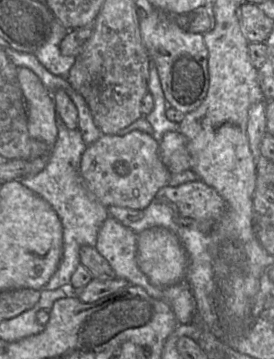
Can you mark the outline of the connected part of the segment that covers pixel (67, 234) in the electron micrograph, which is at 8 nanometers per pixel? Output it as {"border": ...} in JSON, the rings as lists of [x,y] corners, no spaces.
{"border":[[[57,112],[56,124],[58,136],[53,145],[48,164],[38,174],[32,177],[22,177],[19,180],[52,206],[62,224],[62,256],[54,274],[44,285],[44,288],[48,290],[69,285],[71,276],[80,263],[80,248],[85,245],[95,247],[99,228],[109,216],[107,207],[102,205],[88,190],[80,174],[81,157],[88,146],[83,140],[80,130],[78,128],[68,129]]]}

